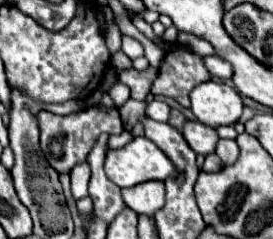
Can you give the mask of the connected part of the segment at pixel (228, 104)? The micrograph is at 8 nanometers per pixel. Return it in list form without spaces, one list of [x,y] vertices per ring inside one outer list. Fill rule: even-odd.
[[[202,82],[190,92],[192,100],[192,112],[198,118],[198,122],[218,128],[218,126],[232,126],[240,120],[244,104],[242,96],[218,82]]]

